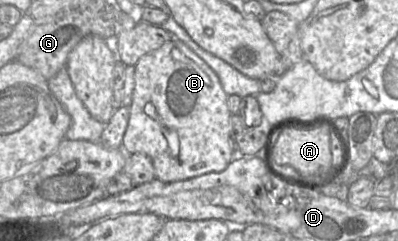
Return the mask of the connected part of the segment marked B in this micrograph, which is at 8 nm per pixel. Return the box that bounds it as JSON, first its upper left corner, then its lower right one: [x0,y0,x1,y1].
[122,39,236,182]

